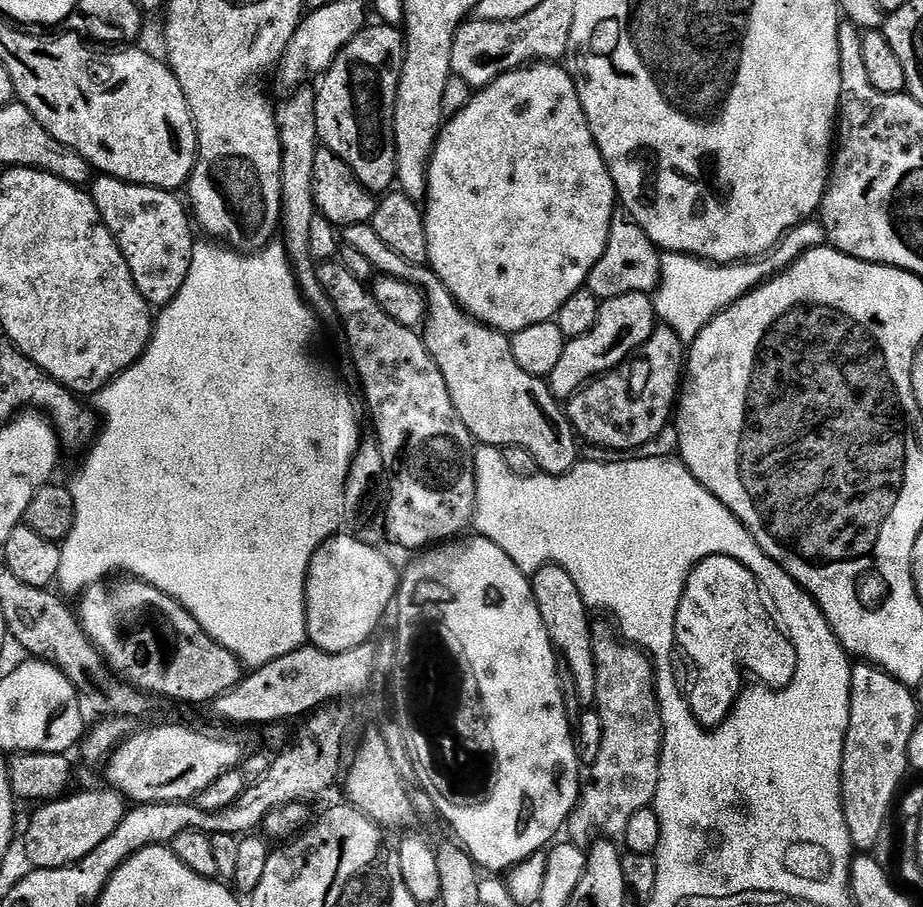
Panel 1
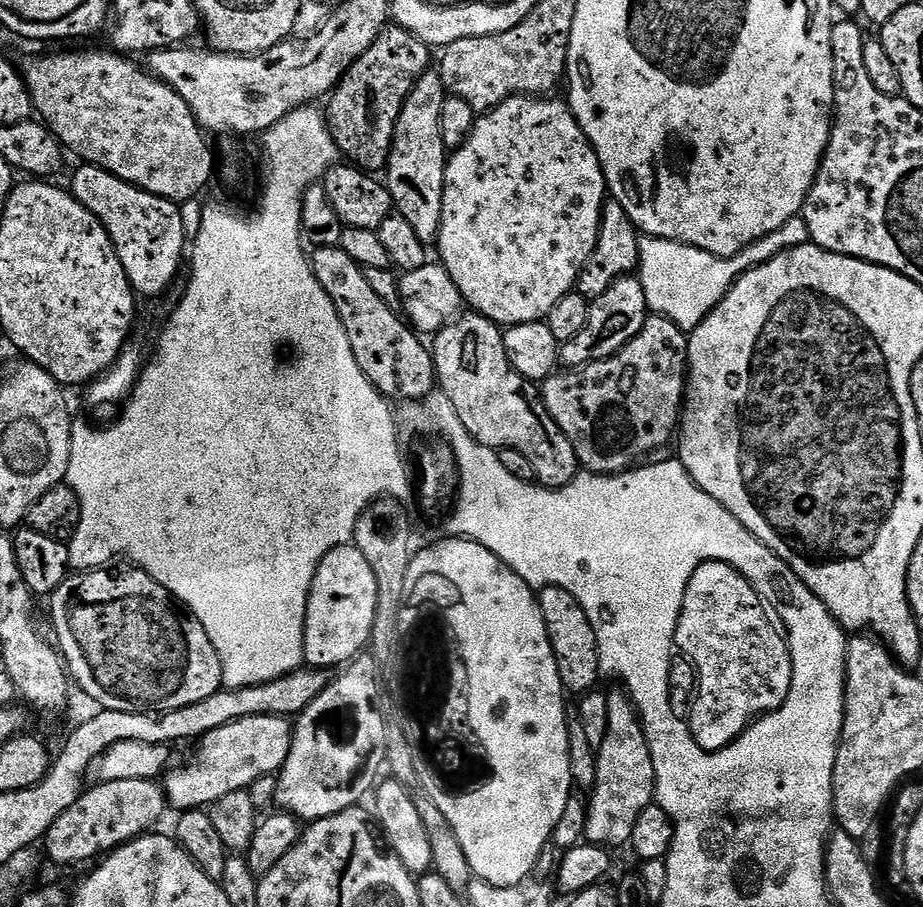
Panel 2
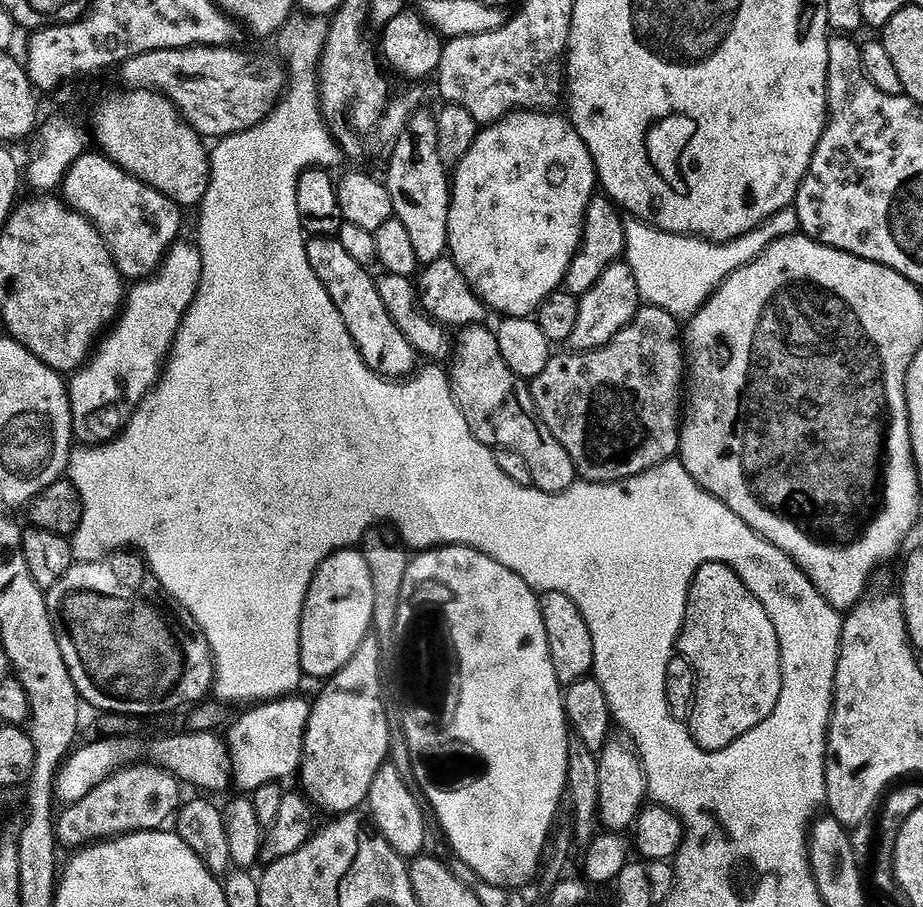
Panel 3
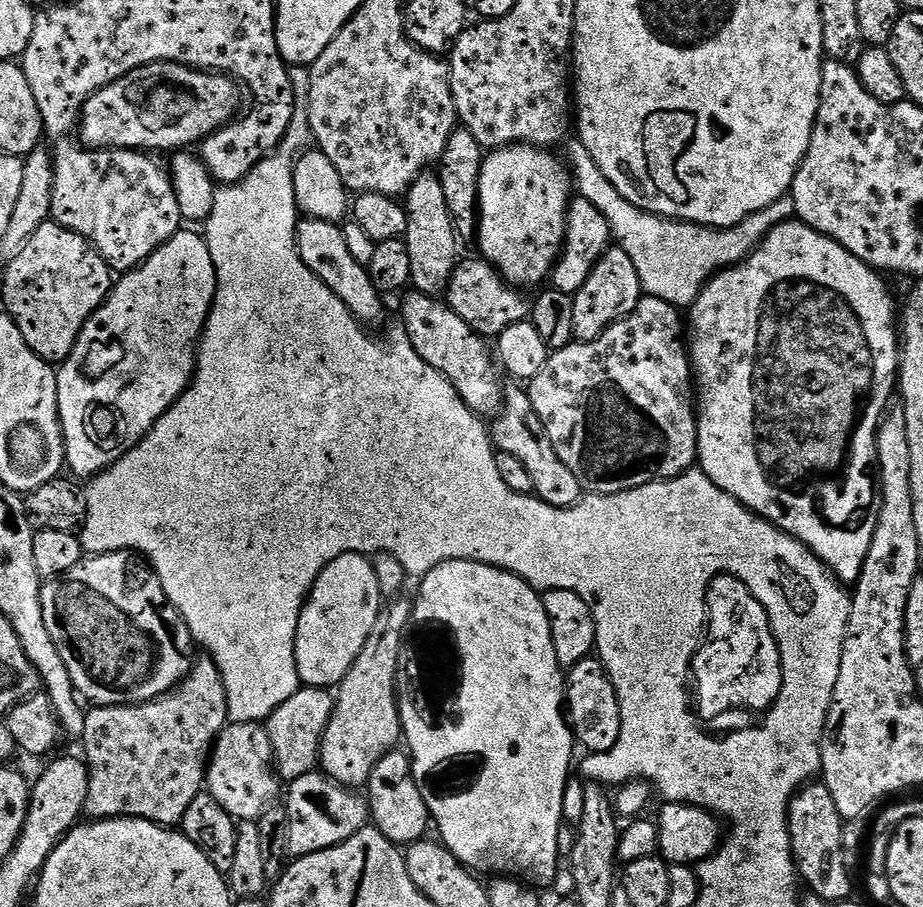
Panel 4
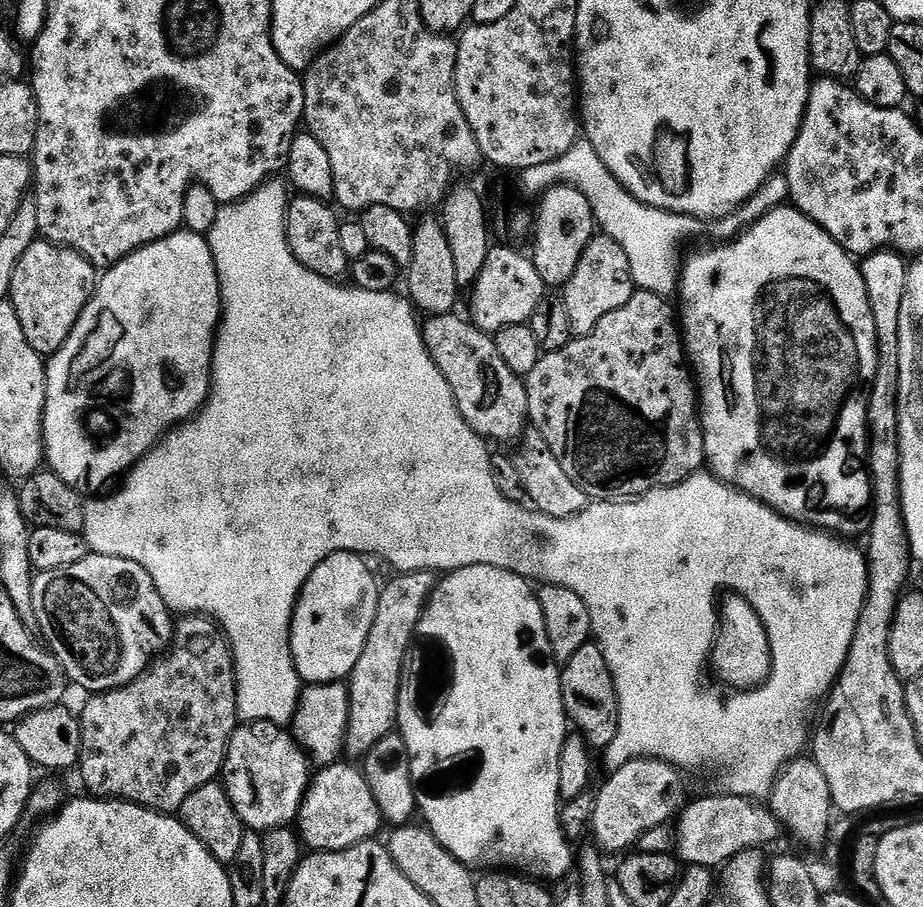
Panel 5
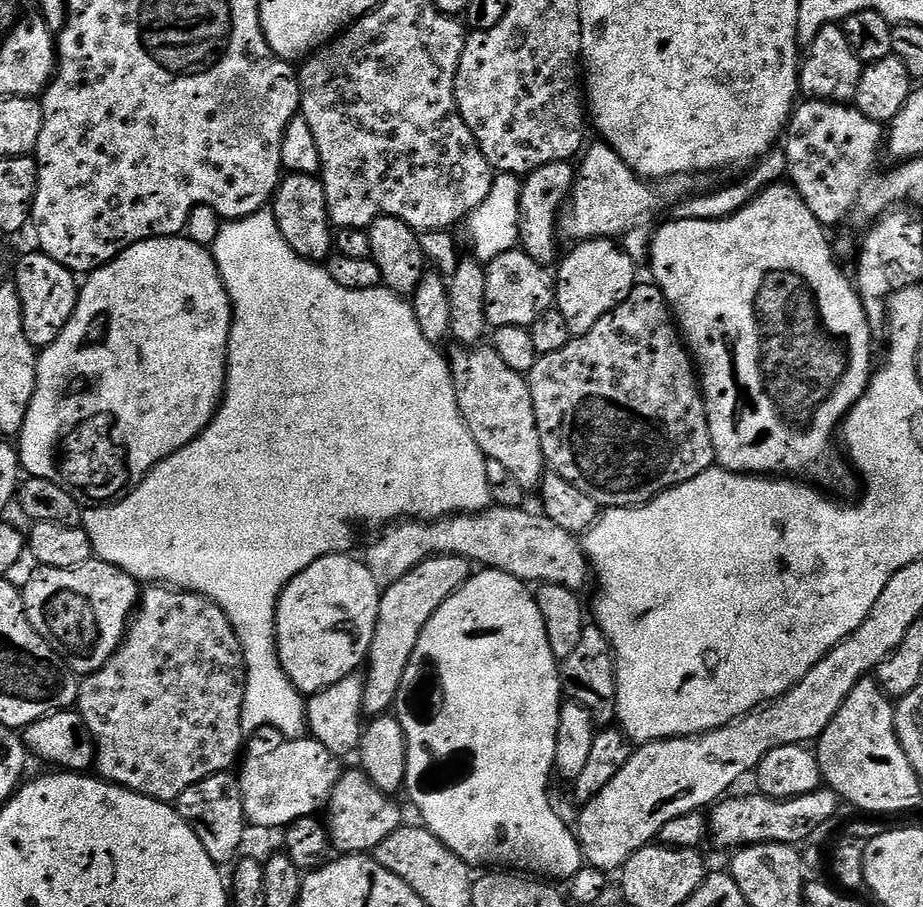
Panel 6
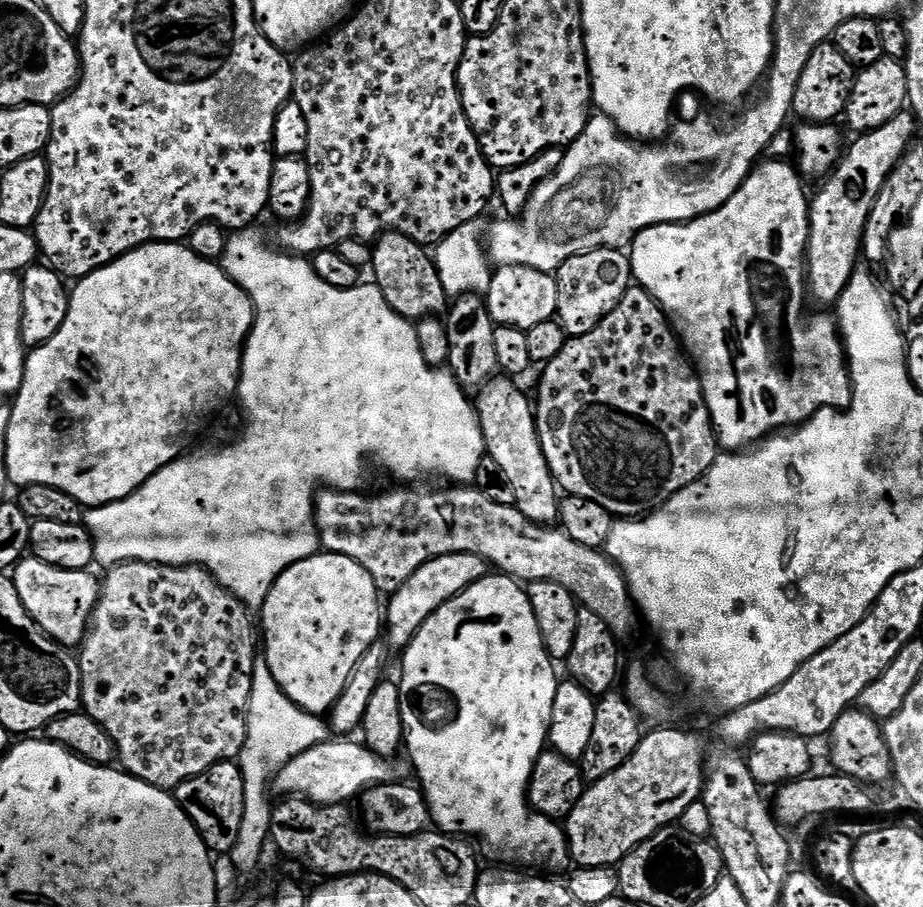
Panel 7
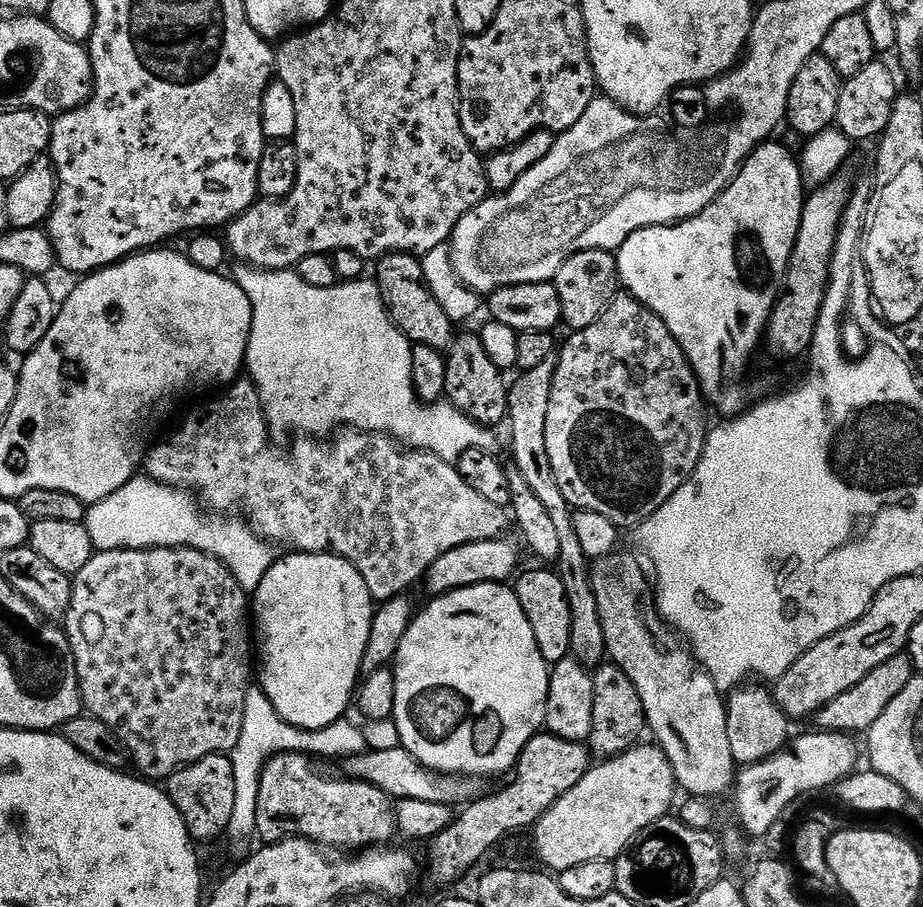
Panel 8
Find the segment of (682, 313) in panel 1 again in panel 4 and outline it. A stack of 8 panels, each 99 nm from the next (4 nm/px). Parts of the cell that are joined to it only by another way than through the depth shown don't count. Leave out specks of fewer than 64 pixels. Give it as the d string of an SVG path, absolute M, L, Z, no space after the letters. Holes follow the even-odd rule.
M582 143L573 144L570 167L579 199L594 202L594 206L598 206L598 210L602 210L605 218L612 223L613 237L622 242L626 254L630 254L630 262L634 262L634 270L638 270L641 289L647 295L662 298L677 306L695 304L701 290L715 273L739 265L755 252L757 246L779 224L789 223L796 216L791 195L766 206L766 210L746 218L733 228L706 228L699 224L685 224L663 216L654 216L626 202L626 198L614 190L610 178L602 174L598 162L590 158L590 150L586 150Z

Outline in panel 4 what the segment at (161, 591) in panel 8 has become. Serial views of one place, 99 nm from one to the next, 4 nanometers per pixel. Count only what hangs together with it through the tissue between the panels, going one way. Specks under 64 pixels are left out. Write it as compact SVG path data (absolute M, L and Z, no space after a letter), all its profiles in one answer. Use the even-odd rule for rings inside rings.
M197 659L183 684L148 704L92 706L84 717L83 755L90 769L84 816L93 820L149 820L151 824L176 826L186 814L186 806L201 795L206 784L206 757L216 737L229 723L228 695L215 659Z

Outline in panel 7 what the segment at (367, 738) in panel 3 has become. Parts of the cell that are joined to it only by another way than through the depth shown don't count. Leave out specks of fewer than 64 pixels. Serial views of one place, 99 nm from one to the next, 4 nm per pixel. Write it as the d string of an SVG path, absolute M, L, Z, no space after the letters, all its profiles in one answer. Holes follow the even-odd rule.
M442 554L438 558L430 558L426 566L418 566L414 575L407 582L402 582L402 586L398 586L398 590L387 597L386 611L382 616L386 625L387 647L392 650L407 648L422 622L426 622L426 618L434 614L434 610L441 608L450 598L462 594L462 590L474 586L474 582L489 575L489 572L489 564L478 558L478 554Z

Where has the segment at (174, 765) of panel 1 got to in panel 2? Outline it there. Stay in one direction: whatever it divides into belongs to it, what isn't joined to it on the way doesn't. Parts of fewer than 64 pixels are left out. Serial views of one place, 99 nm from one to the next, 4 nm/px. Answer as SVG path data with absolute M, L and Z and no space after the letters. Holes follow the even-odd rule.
M251 716L235 720L226 726L218 726L218 730L210 730L200 737L195 745L196 757L189 764L184 764L181 768L169 767L167 769L162 780L167 803L171 807L173 804L176 810L200 810L205 806L210 806L218 798L226 798L226 794L251 788L258 778L279 773L290 754L293 727L293 721L283 716Z

